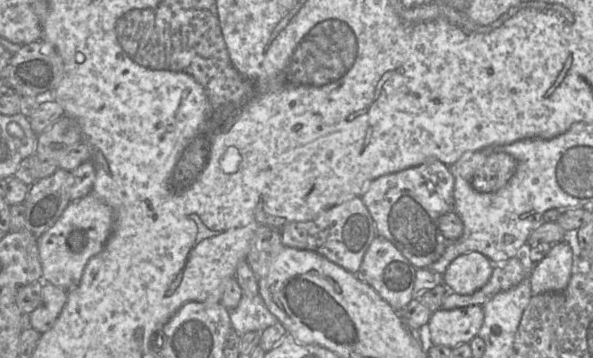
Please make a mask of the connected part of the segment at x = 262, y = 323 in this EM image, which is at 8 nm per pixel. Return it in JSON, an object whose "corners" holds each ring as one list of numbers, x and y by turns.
{"corners":[[259,294,254,297,242,295,238,306,229,312,232,329,241,336,251,331,264,331,268,327,279,322,278,319,268,310]]}

